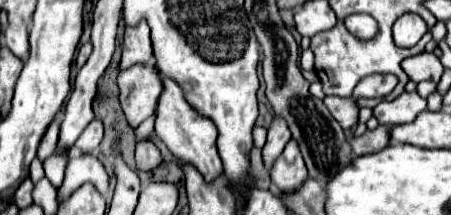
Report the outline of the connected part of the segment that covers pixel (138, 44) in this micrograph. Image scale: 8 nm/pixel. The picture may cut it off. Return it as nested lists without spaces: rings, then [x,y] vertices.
[[[141,20],[137,26],[125,28],[125,40],[123,40],[123,56],[121,56],[121,70],[125,66],[133,66],[135,62],[149,62],[153,58],[151,38],[149,38],[149,26],[145,20]]]

